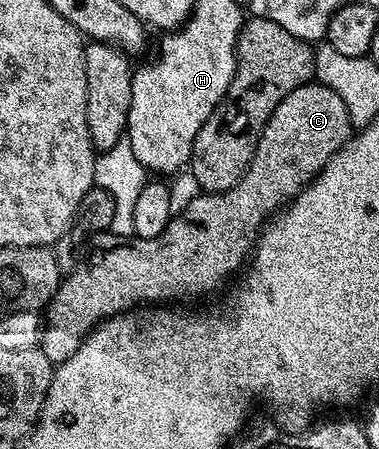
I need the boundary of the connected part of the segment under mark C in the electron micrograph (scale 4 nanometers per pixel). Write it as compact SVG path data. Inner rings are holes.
M312 82L297 86L293 94L285 94L277 110L273 110L269 122L263 127L243 179L224 192L197 195L182 213L172 215L165 230L157 234L157 238L135 238L128 242L114 234L104 235L103 248L97 249L88 260L86 257L60 279L59 288L45 309L43 337L39 340L38 347L45 358L49 358L52 366L65 363L73 358L73 354L77 354L94 328L112 316L130 313L134 304L147 304L150 300L179 300L182 296L207 296L210 292L217 291L230 272L238 273L248 263L268 217L290 204L295 195L319 175L329 158L333 158L333 154L344 148L352 135L349 110L345 110L345 102L341 102L341 97L333 94L329 86Z

